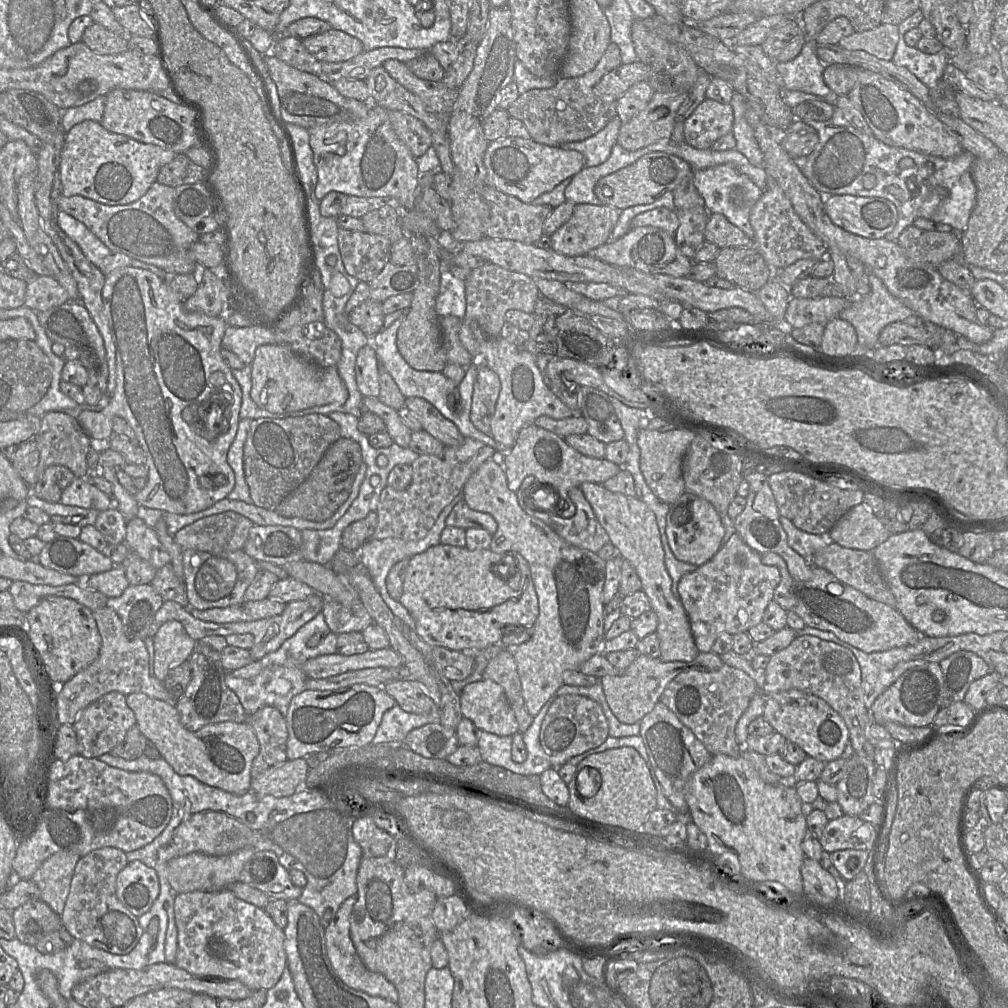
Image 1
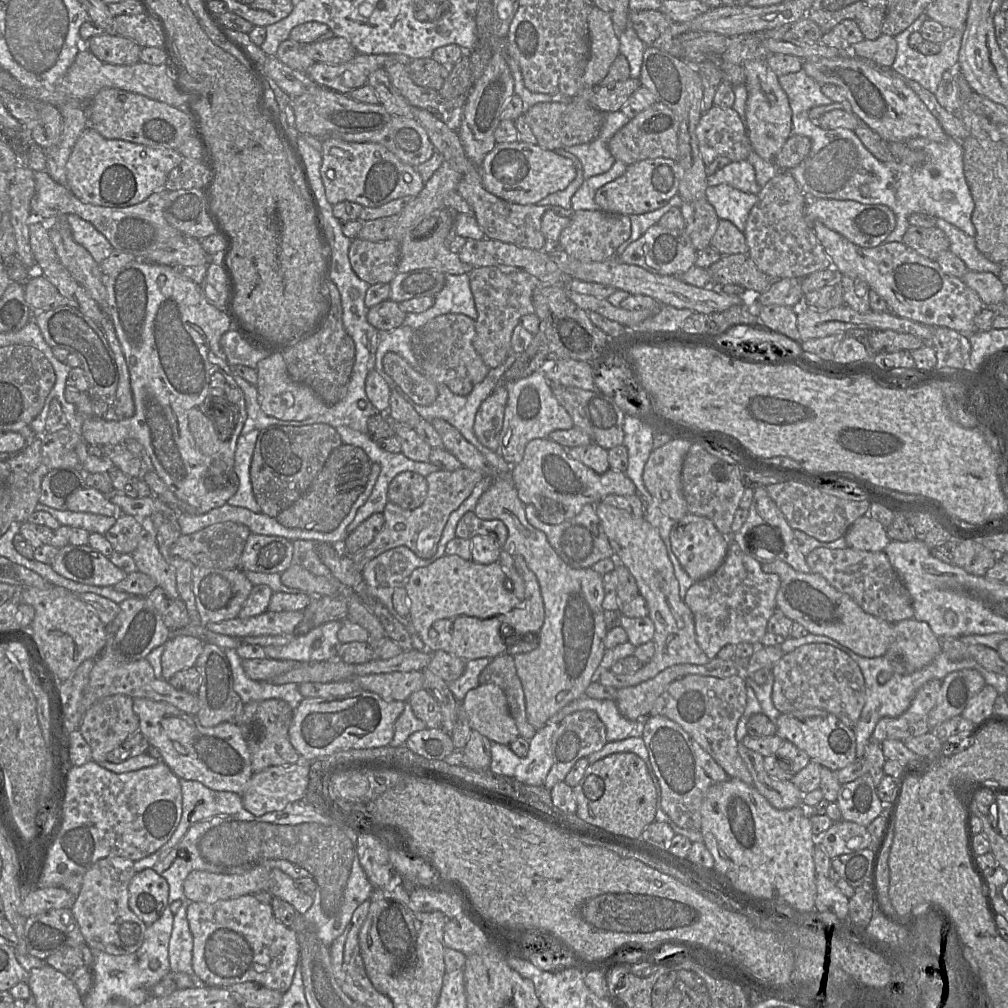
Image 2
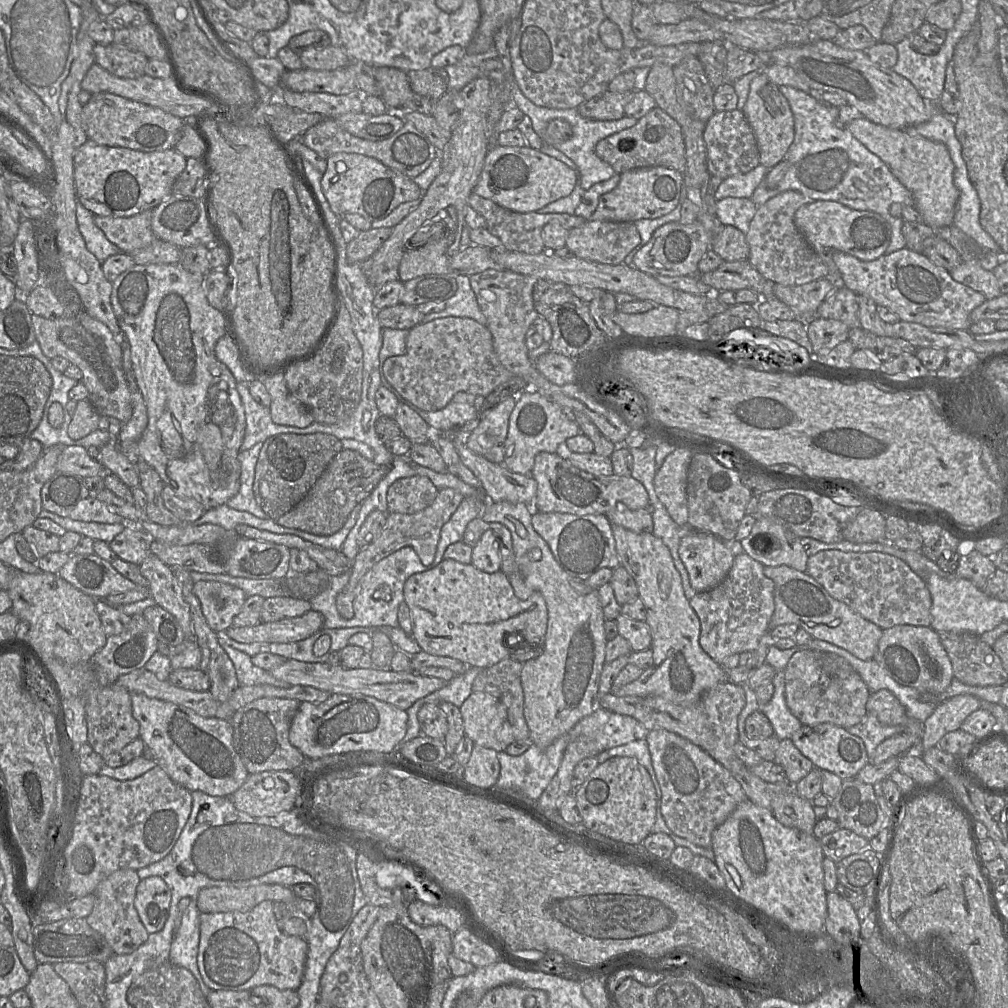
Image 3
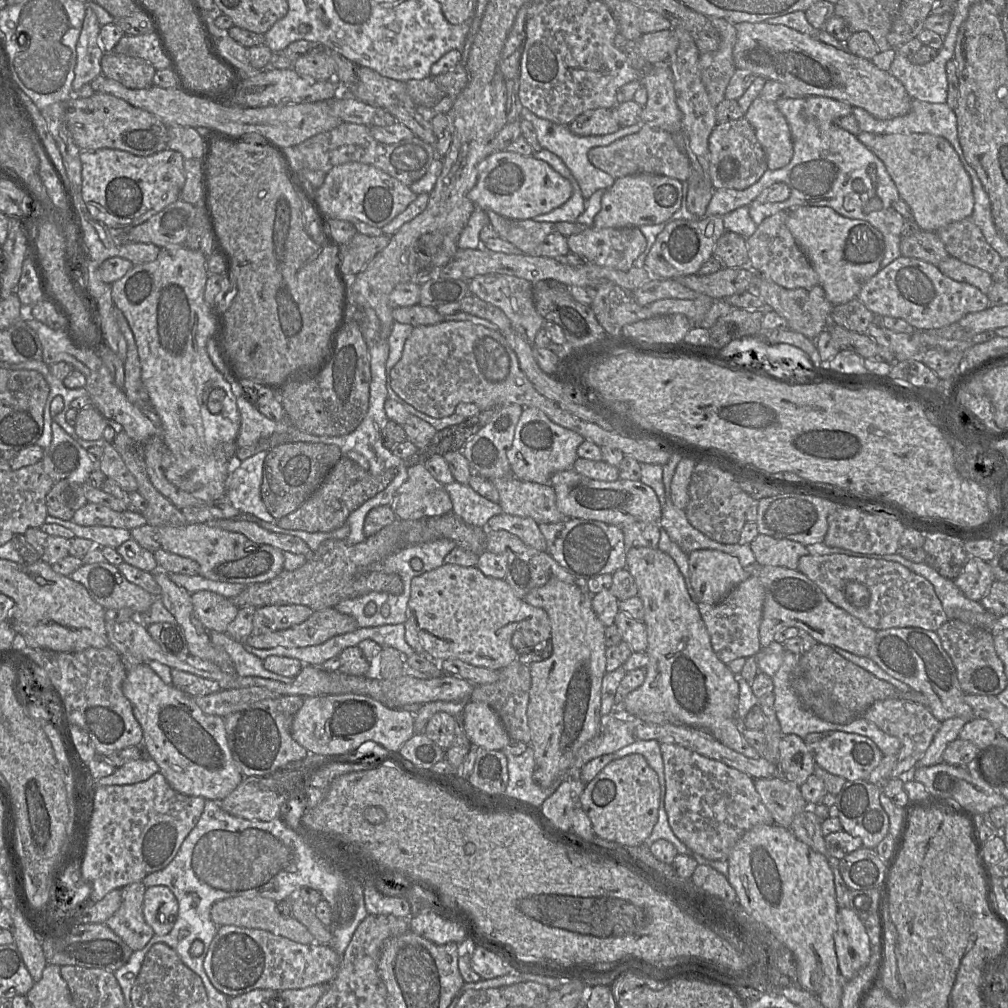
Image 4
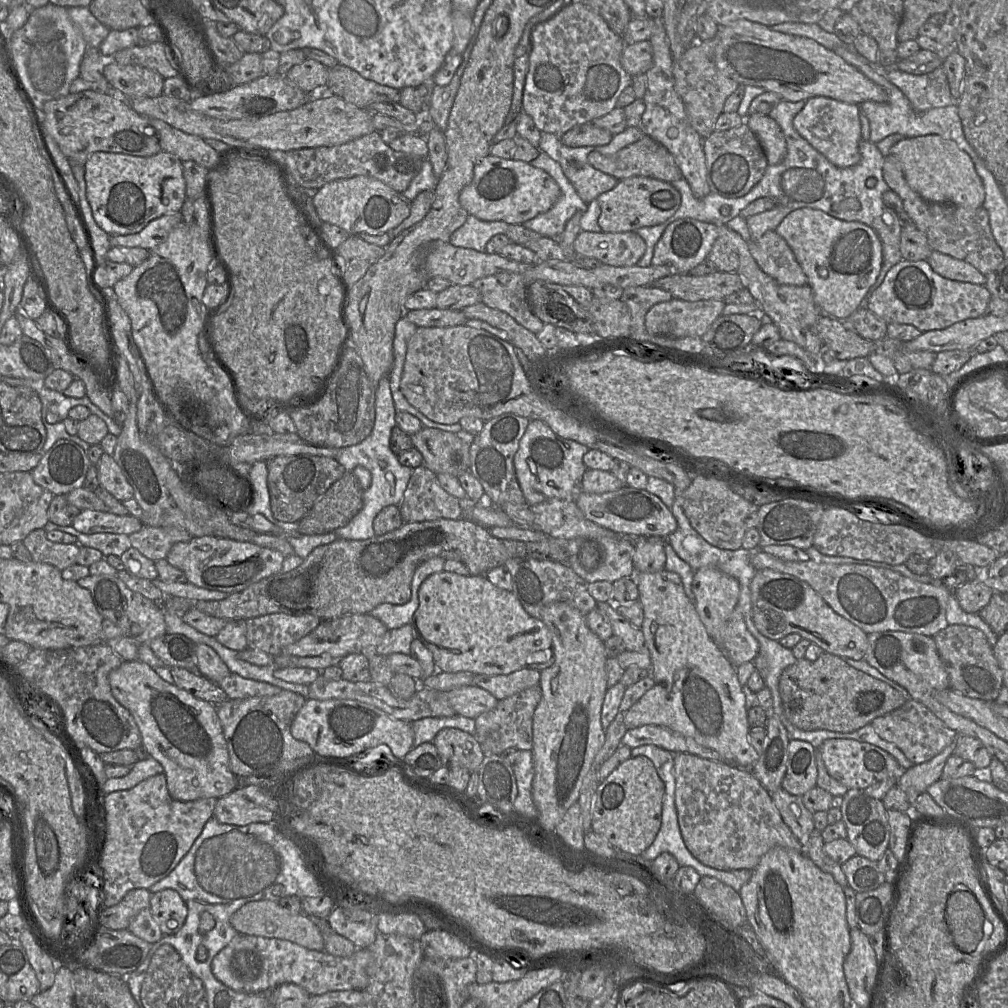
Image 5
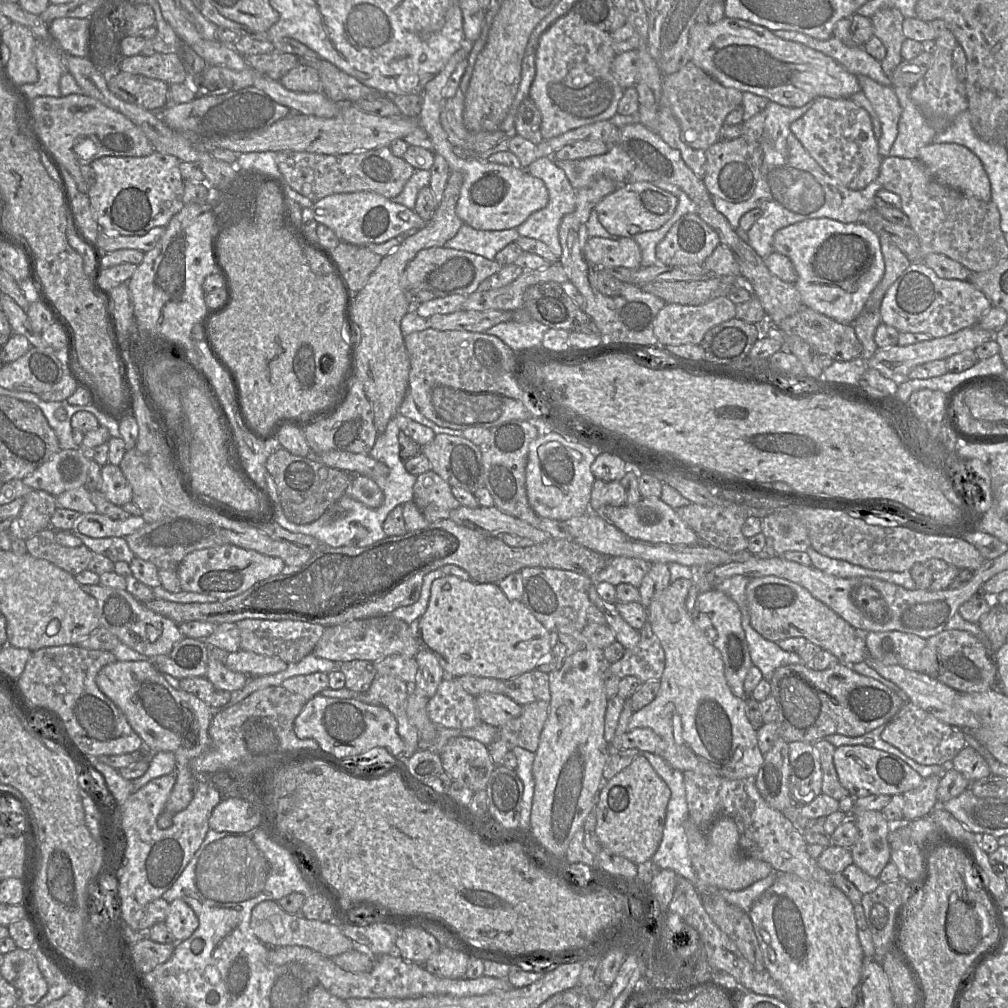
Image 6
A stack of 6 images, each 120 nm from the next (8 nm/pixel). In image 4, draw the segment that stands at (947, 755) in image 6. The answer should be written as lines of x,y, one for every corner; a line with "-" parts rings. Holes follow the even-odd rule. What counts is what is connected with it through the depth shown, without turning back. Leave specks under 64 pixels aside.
896,698
875,701
864,712
863,717
886,734
894,736
900,741
897,763
892,770
891,778
905,778
911,775
942,723
935,718
927,706

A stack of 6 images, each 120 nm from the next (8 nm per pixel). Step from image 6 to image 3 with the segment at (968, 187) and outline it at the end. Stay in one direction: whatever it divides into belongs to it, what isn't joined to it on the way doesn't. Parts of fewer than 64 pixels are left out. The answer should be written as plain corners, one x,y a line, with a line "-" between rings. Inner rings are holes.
865,117
854,119
845,127
868,150
878,156
910,191
922,222
935,230
953,225
959,190
954,184
955,166
945,144
922,136
910,136
904,129
878,125

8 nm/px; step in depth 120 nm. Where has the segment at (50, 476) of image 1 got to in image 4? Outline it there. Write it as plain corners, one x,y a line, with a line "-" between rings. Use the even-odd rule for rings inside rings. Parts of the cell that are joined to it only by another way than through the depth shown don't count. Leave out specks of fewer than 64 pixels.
68,480
55,482
46,495
48,514
65,521
72,520
75,512
87,503
83,484

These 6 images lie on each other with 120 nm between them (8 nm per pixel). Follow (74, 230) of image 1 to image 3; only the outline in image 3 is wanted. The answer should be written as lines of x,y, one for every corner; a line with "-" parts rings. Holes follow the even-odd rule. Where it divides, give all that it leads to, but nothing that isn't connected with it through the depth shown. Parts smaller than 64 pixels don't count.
77,199
76,220
78,229
87,249
102,264
108,257
121,253
121,250
107,239
103,231
96,226
93,218
94,214
87,210

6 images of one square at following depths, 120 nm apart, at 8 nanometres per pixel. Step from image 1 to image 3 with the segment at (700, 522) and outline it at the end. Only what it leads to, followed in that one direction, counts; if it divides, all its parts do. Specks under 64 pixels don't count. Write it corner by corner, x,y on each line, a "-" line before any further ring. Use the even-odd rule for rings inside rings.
699,531
685,534
678,552
696,592
707,591
720,584
729,573
735,557
722,539

